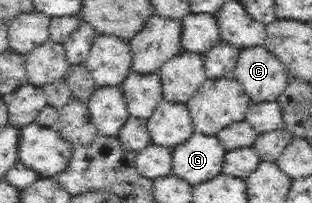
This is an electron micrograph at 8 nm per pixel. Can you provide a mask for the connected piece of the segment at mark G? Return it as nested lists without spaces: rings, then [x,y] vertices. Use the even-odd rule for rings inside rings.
[[[193,132],[183,144],[172,149],[172,174],[193,186],[221,173],[225,147],[218,137]]]

